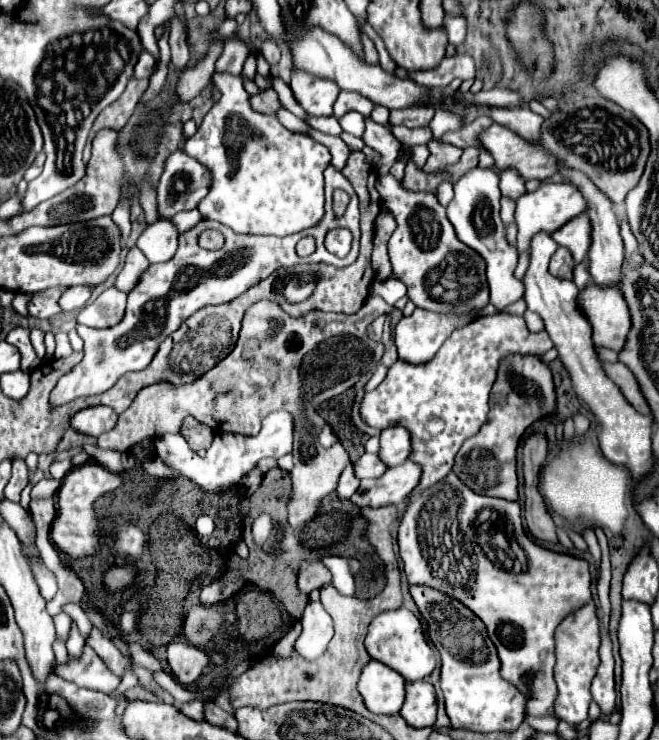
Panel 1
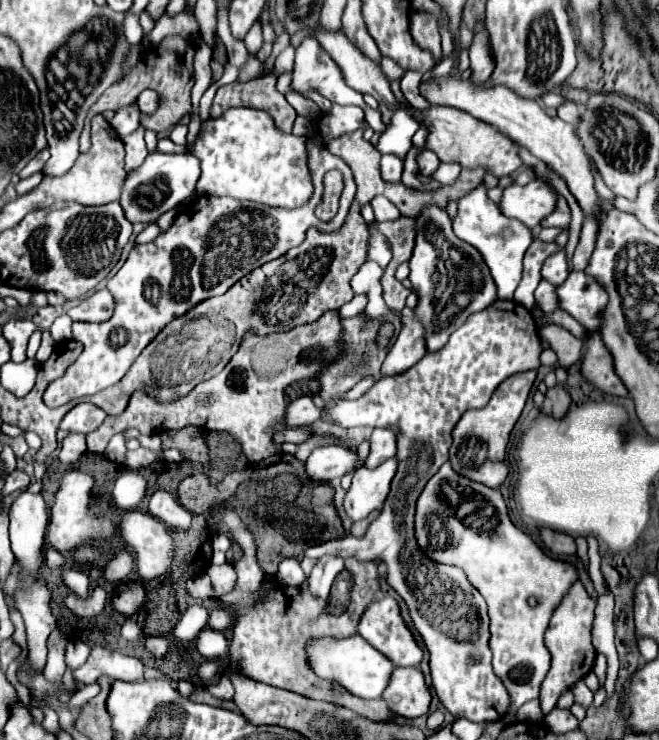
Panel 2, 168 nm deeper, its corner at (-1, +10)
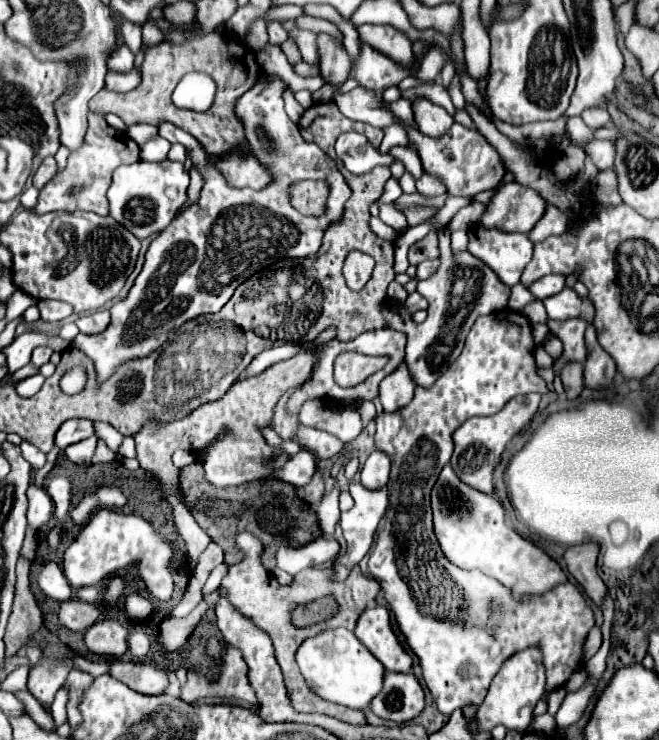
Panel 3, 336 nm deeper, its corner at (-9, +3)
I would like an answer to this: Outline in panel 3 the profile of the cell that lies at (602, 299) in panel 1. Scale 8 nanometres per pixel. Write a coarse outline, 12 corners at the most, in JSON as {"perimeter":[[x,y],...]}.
{"perimeter":[[574,289],[542,301],[550,319],[594,321],[594,305]]}

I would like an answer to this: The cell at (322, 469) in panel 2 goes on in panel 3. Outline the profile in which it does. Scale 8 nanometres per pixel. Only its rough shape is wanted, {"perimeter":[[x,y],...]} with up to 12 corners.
{"perimeter":[[310,451],[290,455],[290,463],[270,477],[302,487],[318,471]]}

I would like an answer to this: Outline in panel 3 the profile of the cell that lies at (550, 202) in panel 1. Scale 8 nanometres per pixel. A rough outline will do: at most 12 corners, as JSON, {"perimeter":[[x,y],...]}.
{"perimeter":[[520,183],[496,189],[480,223],[530,233],[546,201]]}

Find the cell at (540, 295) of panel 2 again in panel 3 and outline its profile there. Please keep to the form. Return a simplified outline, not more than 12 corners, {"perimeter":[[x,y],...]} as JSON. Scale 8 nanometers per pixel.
{"perimeter":[[520,283],[512,287],[510,309],[520,311],[536,297]]}

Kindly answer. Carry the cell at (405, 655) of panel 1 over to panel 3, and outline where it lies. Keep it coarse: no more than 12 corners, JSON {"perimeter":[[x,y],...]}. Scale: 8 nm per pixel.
{"perimeter":[[386,607],[366,609],[354,635],[388,671],[410,673]]}

